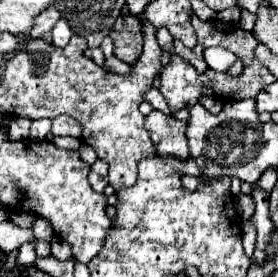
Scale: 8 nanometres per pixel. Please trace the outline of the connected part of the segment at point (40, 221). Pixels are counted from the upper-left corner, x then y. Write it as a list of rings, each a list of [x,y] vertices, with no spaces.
[[[41,216],[35,218],[33,234],[37,236],[37,240],[45,240],[45,242],[53,242],[53,238],[55,238],[53,236],[53,230],[51,230],[51,224],[45,218],[41,218]]]

